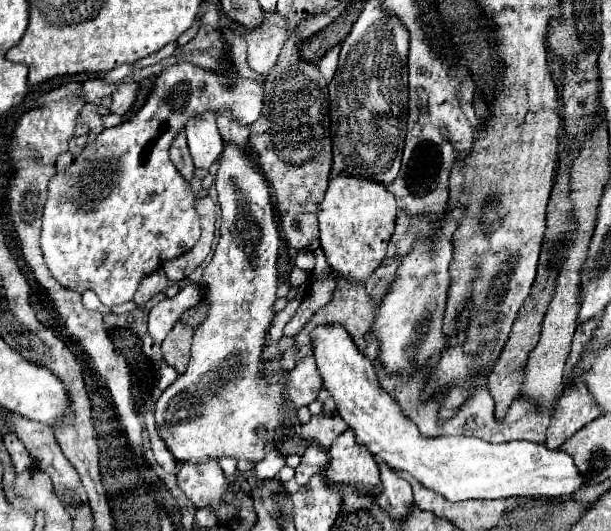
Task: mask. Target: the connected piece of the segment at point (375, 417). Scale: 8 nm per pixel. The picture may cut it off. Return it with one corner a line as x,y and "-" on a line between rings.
323,325
313,333
313,353
317,369
323,377
323,387
329,389
331,399
337,405
339,415
355,431
357,441
369,447
369,451
383,459
389,467
411,473
427,489
443,495
449,501
467,501
467,499
507,499
507,497
567,497
585,487
583,475
577,471
573,457
563,451
551,451
543,443
531,441
509,441
509,443
487,443
479,437
423,437
417,425
401,411
401,405
379,385
377,369
361,355
351,341
349,333
339,325

